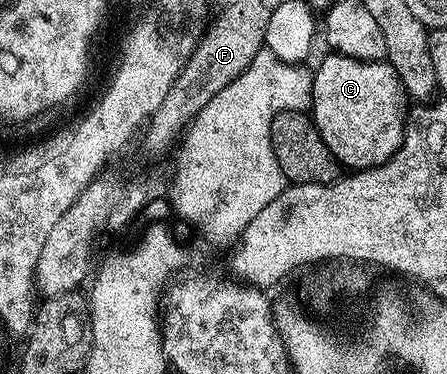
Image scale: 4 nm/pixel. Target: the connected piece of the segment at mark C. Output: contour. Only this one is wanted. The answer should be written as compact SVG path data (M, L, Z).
M327 53L311 77L309 114L321 141L344 168L380 167L397 153L407 124L409 96L403 82L386 61L362 63L359 59Z

